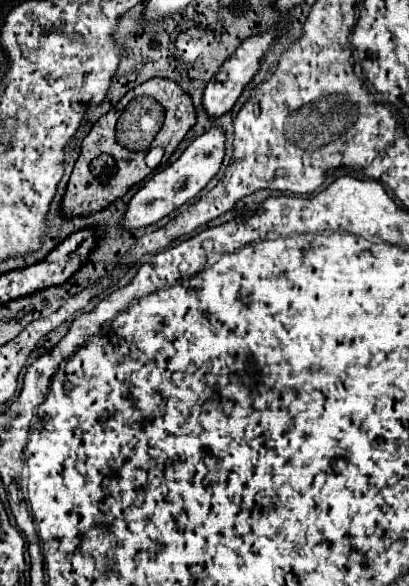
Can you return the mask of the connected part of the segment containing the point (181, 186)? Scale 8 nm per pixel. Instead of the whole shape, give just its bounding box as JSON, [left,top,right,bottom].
[122,127,226,229]

